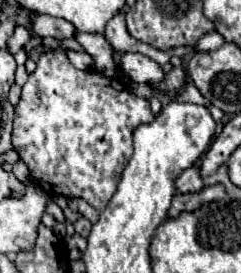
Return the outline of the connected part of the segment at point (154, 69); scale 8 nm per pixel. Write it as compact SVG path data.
M125 53L121 57L121 69L137 83L149 83L149 85L159 85L165 79L165 73L161 65L151 61L149 57L141 53Z

